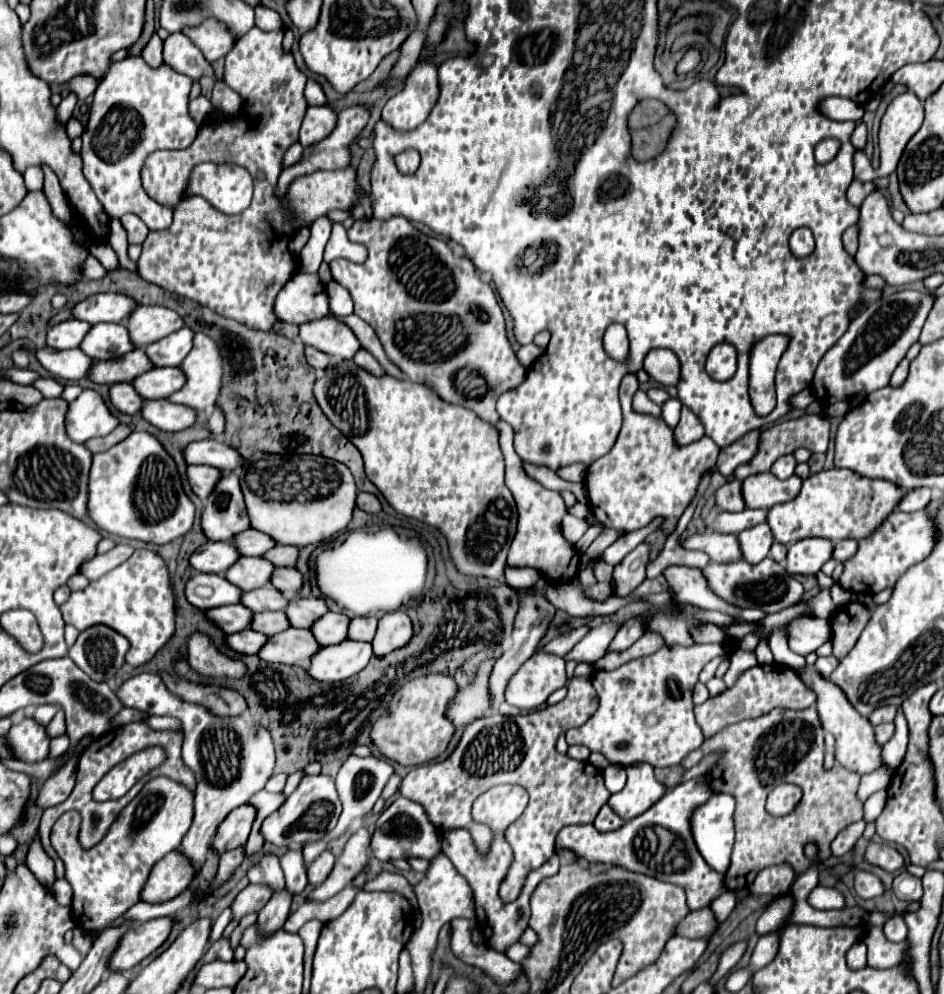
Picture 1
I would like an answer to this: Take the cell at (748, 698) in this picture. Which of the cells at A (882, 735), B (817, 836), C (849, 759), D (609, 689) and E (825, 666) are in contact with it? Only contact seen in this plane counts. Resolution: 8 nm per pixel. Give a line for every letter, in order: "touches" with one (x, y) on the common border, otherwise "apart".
A: apart
B: touches (759, 716)
C: touches (805, 685)
D: touches (698, 723)
E: apart

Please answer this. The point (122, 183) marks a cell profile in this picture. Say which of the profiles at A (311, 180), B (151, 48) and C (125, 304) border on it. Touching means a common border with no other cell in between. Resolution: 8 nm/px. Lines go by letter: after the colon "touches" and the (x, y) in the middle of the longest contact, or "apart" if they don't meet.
A: touches (146, 190)
B: touches (149, 63)
C: apart

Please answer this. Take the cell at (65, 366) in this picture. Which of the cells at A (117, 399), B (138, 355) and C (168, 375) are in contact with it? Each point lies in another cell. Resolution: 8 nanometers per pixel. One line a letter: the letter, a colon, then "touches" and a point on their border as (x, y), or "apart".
A: apart
B: touches (91, 369)
C: apart

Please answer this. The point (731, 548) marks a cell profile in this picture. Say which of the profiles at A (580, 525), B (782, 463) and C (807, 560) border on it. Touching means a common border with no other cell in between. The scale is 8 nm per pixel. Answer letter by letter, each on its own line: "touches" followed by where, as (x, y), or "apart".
A: apart
B: apart
C: apart

